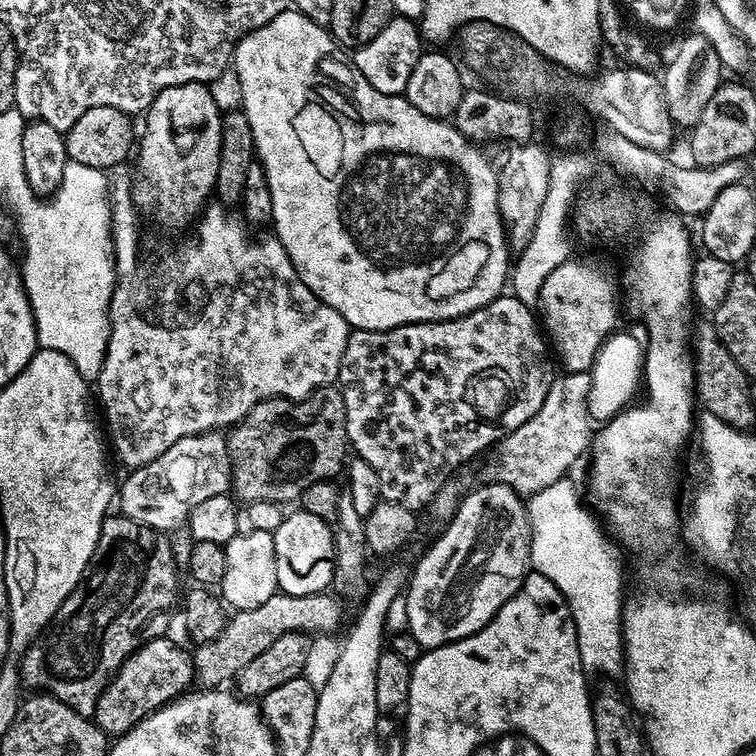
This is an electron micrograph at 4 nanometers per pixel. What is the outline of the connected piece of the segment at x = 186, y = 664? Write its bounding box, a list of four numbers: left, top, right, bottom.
[94,639,194,736]

